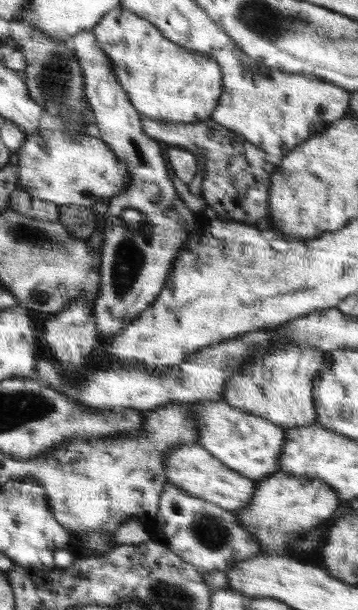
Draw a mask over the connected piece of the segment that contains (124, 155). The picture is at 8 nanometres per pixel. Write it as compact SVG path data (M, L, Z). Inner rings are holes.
M93 29L73 35L72 45L83 71L85 96L100 131L98 137L130 172L130 185L109 199L104 214L100 293L95 299L93 312L100 345L105 346L105 341L111 335L122 331L160 295L166 279L170 277L171 263L178 257L187 235L200 219L178 196L160 145L143 130L142 115L130 103L127 93L119 84L111 61L98 45ZM126 209L140 211L146 217L141 231L126 228L121 219Z

